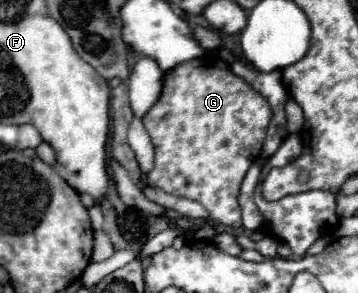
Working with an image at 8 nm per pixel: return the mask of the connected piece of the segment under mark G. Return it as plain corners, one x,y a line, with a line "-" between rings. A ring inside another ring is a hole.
204,55
204,57
198,57
198,59
192,59
192,61
186,61
182,65
176,65
172,71
168,71
164,75
164,89
162,89
162,97
158,99
158,103
150,109
150,113
146,113
146,121
142,117
142,123
146,123
146,131
152,139
152,145
154,145
154,153
156,153
156,161
154,161
154,169
146,175
146,183
148,185
154,185
154,187
160,187
164,189
166,193
172,193
176,197
186,197
186,199
192,199
192,201
198,201
206,207
206,211
210,213
208,215
208,221
214,223
214,225
224,225
224,227
232,227
232,229
238,229
242,227
242,215
240,215
240,203
238,203
238,193
240,193
240,185
242,185
242,179
248,171
248,167
260,157
262,153
262,143
264,143
264,137
266,137
266,127
270,123
270,117
272,117
272,111
270,111
270,105
266,103
266,99
262,95
258,95
246,81
242,81
240,77
236,77
230,69
230,65
216,57
216,55

